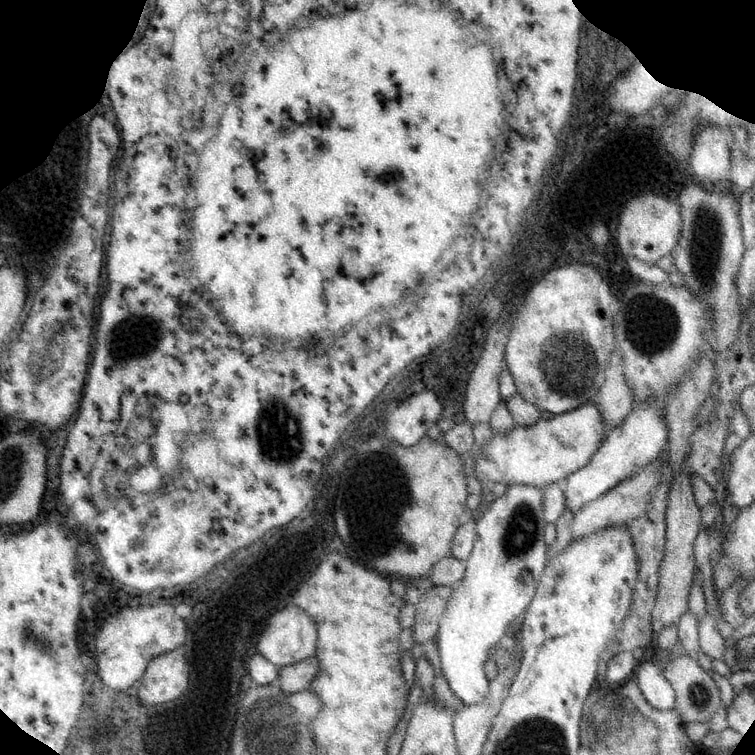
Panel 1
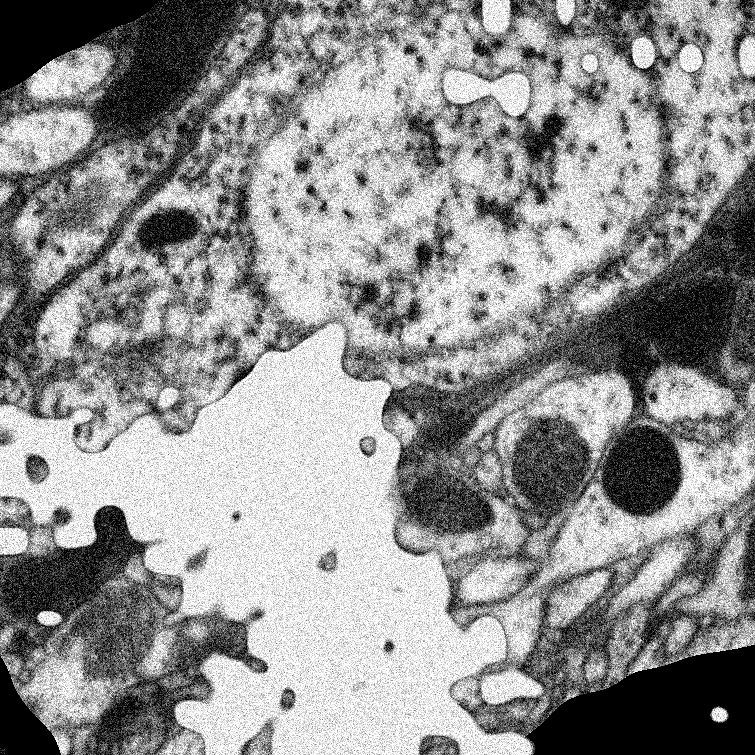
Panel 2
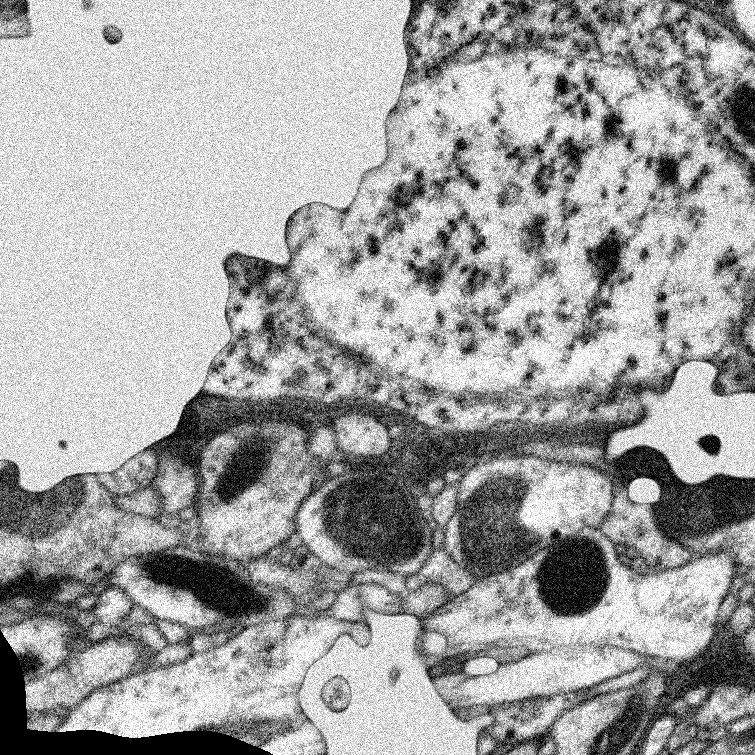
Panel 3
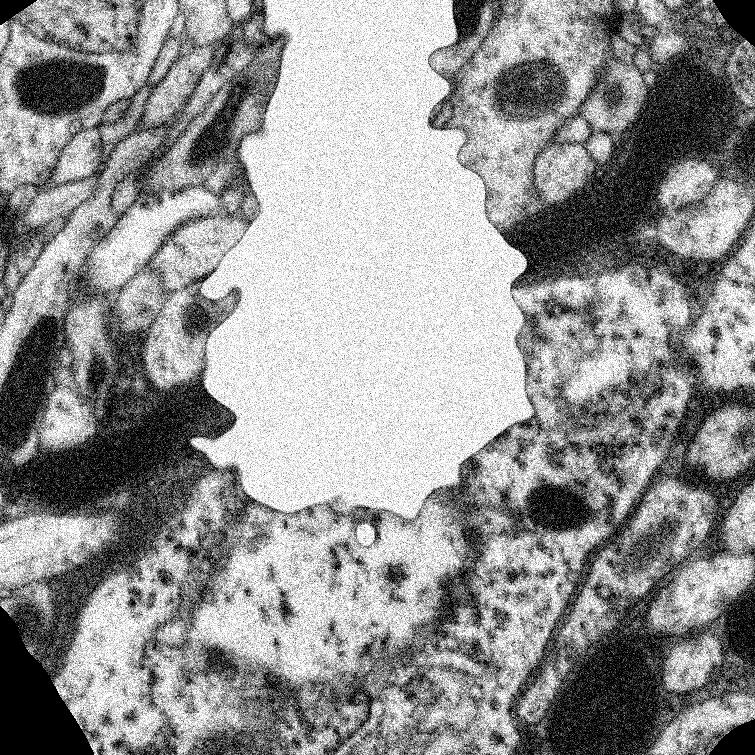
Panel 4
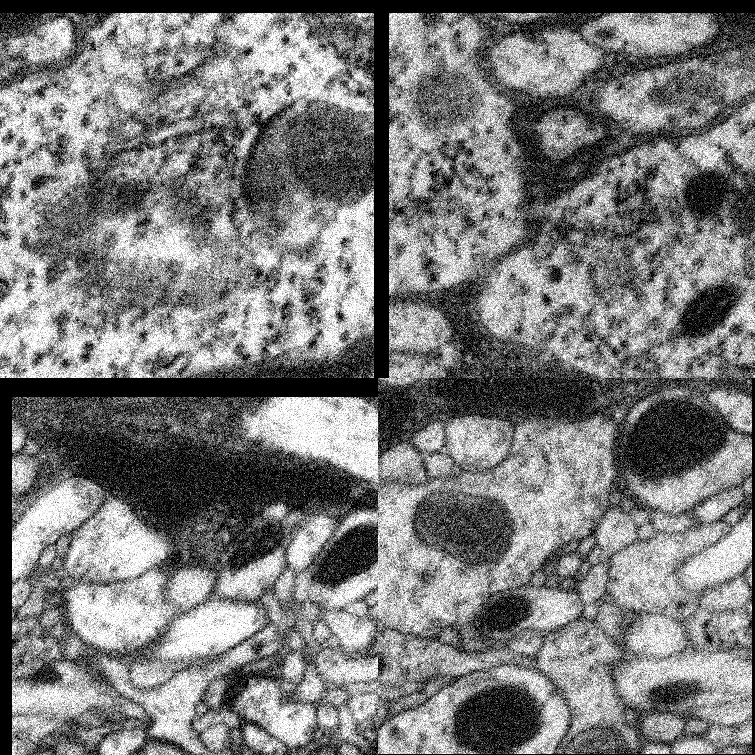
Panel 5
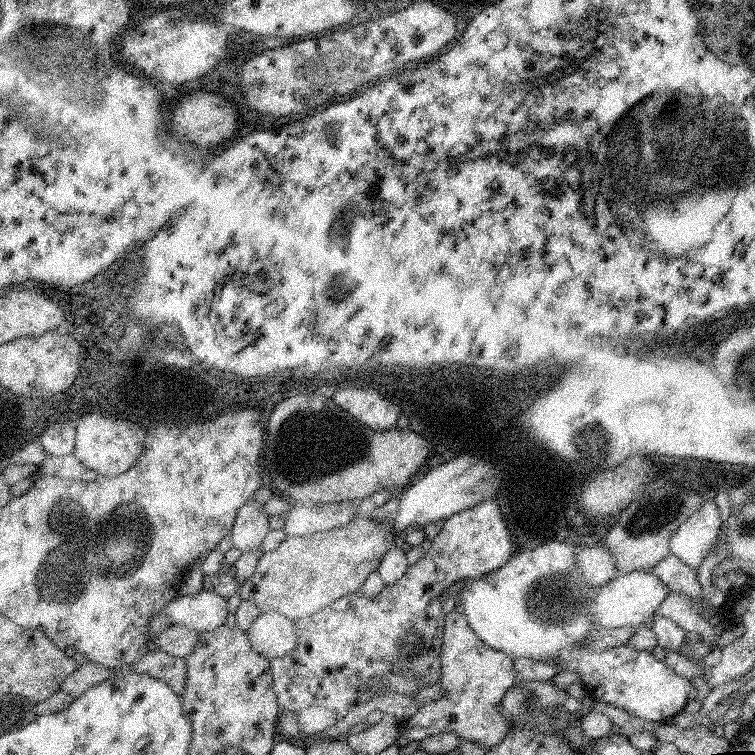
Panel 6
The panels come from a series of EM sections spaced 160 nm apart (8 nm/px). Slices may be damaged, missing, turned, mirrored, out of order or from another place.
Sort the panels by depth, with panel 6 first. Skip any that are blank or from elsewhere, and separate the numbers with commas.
6, 5, 4, 1, 2, 3

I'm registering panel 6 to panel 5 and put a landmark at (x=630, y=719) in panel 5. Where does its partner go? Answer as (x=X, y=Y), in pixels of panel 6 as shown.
(x=266, y=725)

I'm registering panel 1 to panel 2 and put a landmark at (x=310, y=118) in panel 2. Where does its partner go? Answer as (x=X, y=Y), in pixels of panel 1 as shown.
(x=187, y=188)

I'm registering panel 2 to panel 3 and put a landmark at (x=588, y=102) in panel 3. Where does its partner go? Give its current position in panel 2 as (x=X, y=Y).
(x=450, y=38)

